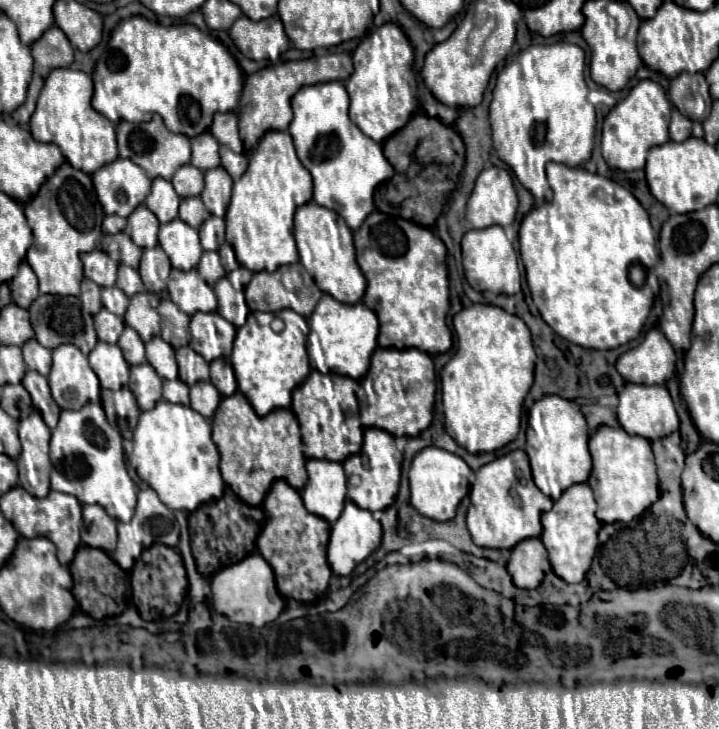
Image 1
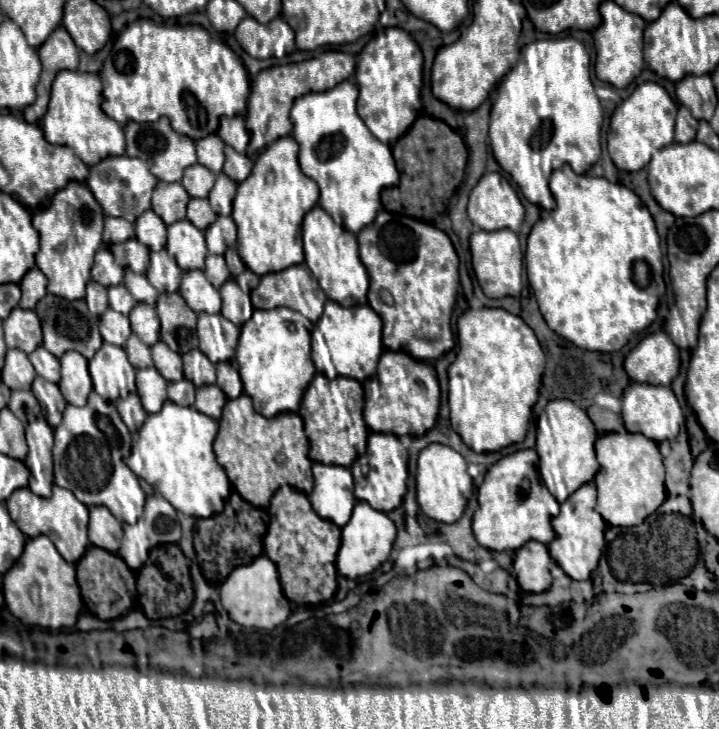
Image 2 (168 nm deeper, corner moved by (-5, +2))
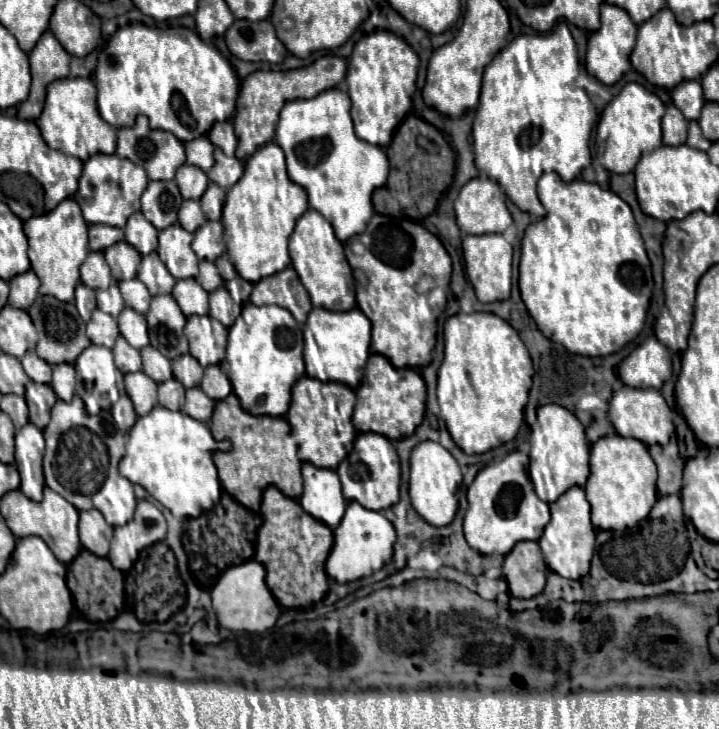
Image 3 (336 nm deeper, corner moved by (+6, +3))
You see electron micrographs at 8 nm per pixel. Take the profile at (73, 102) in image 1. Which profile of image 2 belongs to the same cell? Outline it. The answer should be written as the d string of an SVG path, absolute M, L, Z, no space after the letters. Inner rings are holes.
M60 71L52 83L48 113L42 119L44 137L54 145L66 145L86 163L96 165L110 155L124 155L124 131L102 111L102 81L94 73Z

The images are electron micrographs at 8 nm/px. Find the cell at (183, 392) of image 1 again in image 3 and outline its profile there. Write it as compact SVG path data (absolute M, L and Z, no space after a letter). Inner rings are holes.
M167 380L165 384L159 384L157 396L159 396L161 406L169 410L181 410L183 400L185 400L185 388L177 380Z

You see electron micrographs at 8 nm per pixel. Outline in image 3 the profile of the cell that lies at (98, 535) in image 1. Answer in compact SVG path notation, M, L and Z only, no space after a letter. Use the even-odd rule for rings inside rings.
M99 510L79 512L79 538L83 548L97 556L107 556L109 540L113 536L113 528L105 522Z

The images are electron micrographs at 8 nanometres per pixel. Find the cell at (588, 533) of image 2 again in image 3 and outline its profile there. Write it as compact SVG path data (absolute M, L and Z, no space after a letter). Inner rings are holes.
M581 486L569 488L559 496L551 506L551 522L545 526L539 546L545 558L545 564L563 578L579 580L589 572L593 548L595 548L595 528L589 518L589 502L585 500L585 490Z

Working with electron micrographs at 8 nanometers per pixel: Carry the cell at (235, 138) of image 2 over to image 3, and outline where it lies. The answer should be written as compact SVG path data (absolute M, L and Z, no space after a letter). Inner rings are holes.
M227 120L227 122L217 122L213 124L213 128L209 130L209 140L219 146L227 156L233 156L235 154L235 148L237 148L237 138L233 134L233 124Z

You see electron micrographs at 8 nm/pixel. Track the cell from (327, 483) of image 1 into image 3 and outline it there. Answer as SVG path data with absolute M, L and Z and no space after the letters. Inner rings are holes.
M303 464L303 494L299 504L313 518L335 528L345 514L347 500L341 494L341 482L335 470L317 468L313 464Z

